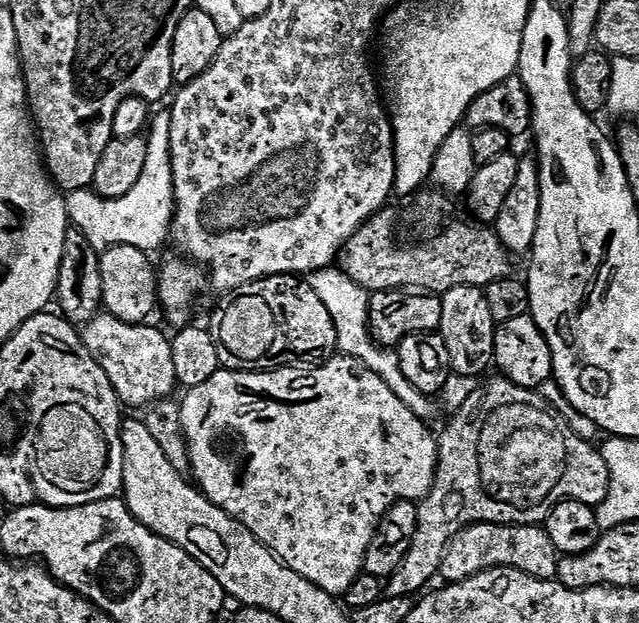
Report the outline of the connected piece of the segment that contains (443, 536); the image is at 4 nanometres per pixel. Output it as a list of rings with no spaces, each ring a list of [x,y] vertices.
[[[498,381],[492,387],[484,389],[480,395],[472,397],[468,403],[463,403],[459,407],[459,412],[455,415],[455,420],[444,429],[443,435],[438,436],[439,441],[439,467],[435,471],[435,480],[431,486],[431,492],[418,504],[419,516],[417,517],[417,533],[413,533],[413,545],[409,545],[409,553],[405,553],[405,561],[401,561],[401,565],[397,569],[397,573],[393,573],[391,578],[386,580],[385,589],[387,595],[393,597],[401,597],[402,595],[414,596],[415,591],[422,592],[427,582],[438,576],[439,566],[443,560],[443,554],[447,552],[447,546],[451,538],[462,531],[465,527],[471,527],[474,523],[510,523],[512,525],[539,525],[548,517],[551,510],[563,503],[567,499],[572,499],[578,503],[584,503],[590,507],[599,507],[601,501],[605,501],[609,493],[609,465],[605,465],[605,457],[602,450],[594,442],[577,437],[577,433],[573,433],[573,429],[569,429],[569,425],[564,419],[551,412],[549,401],[545,401],[542,394],[529,393],[528,388],[519,387],[516,383],[506,381]]]

